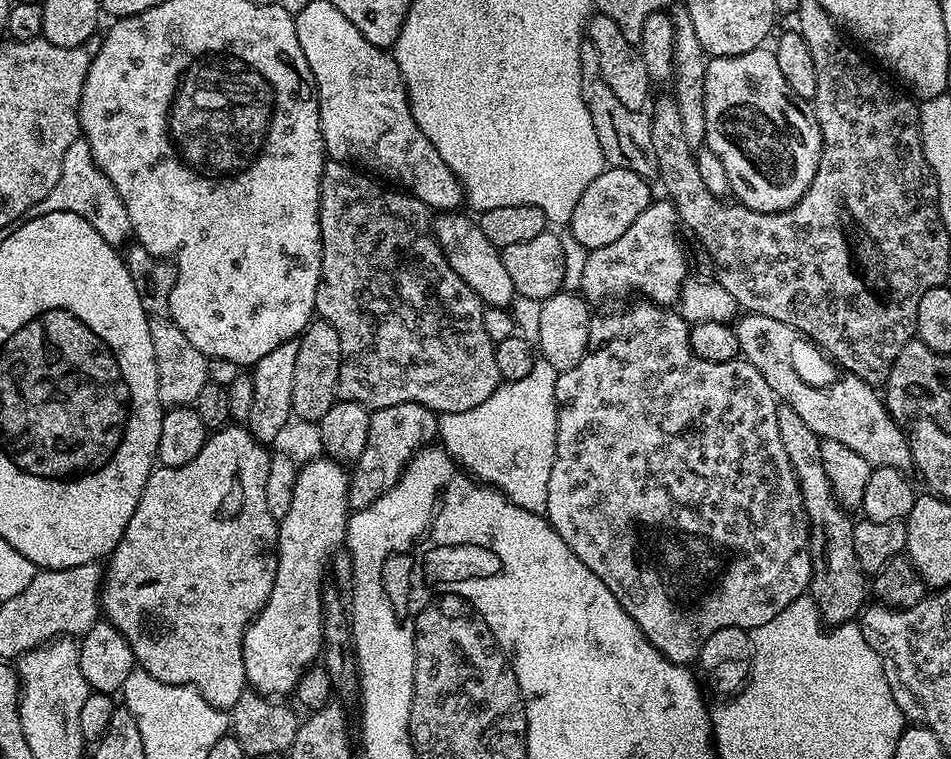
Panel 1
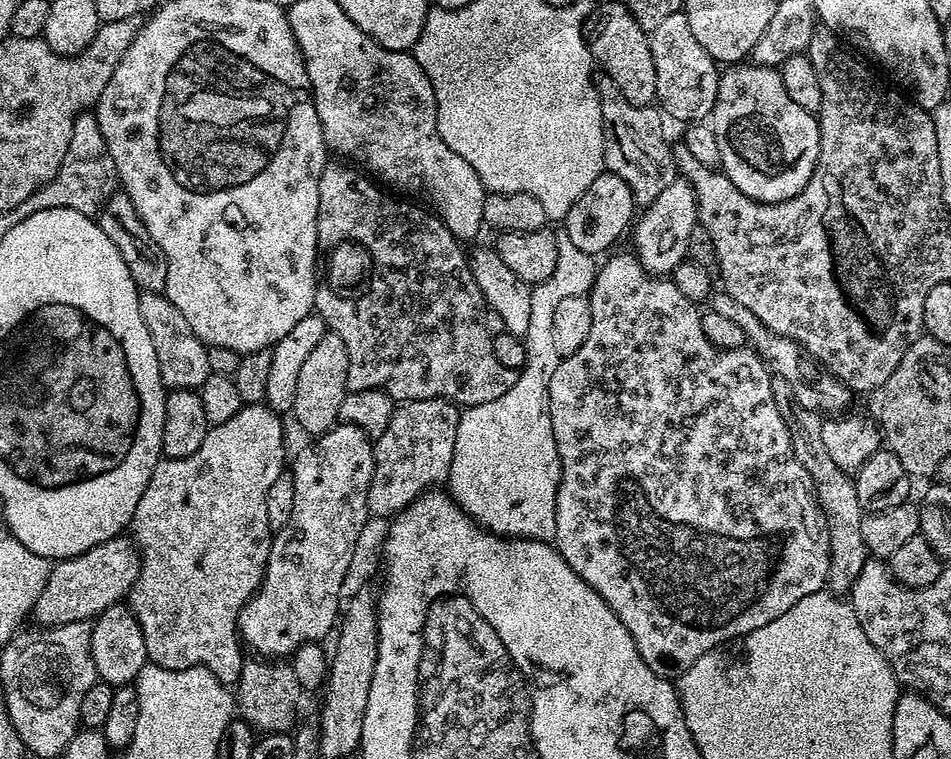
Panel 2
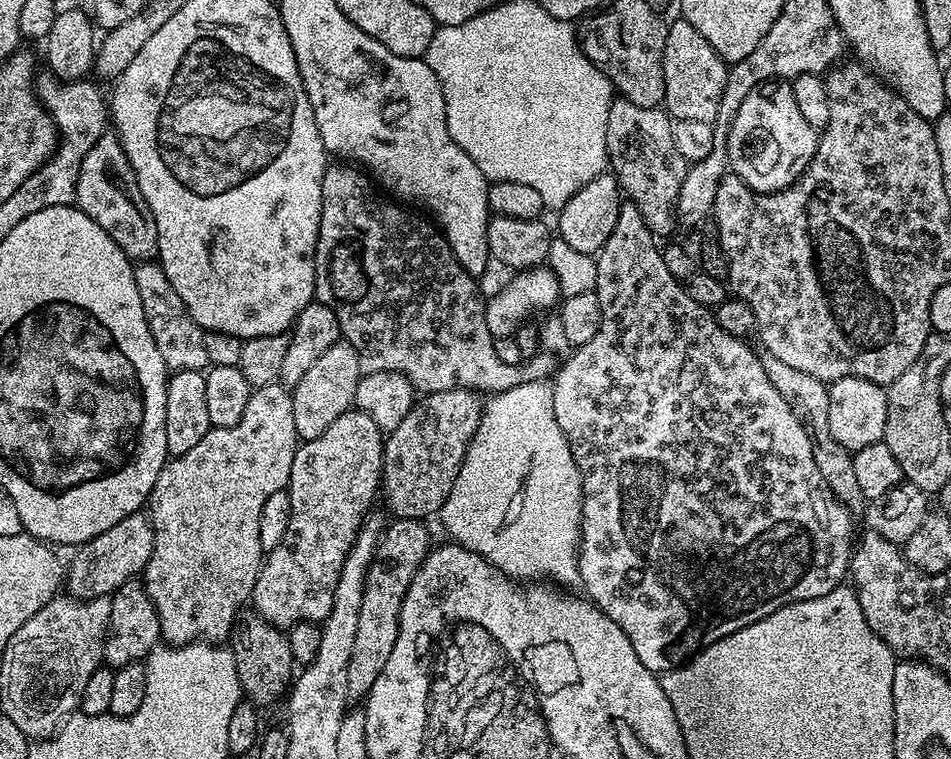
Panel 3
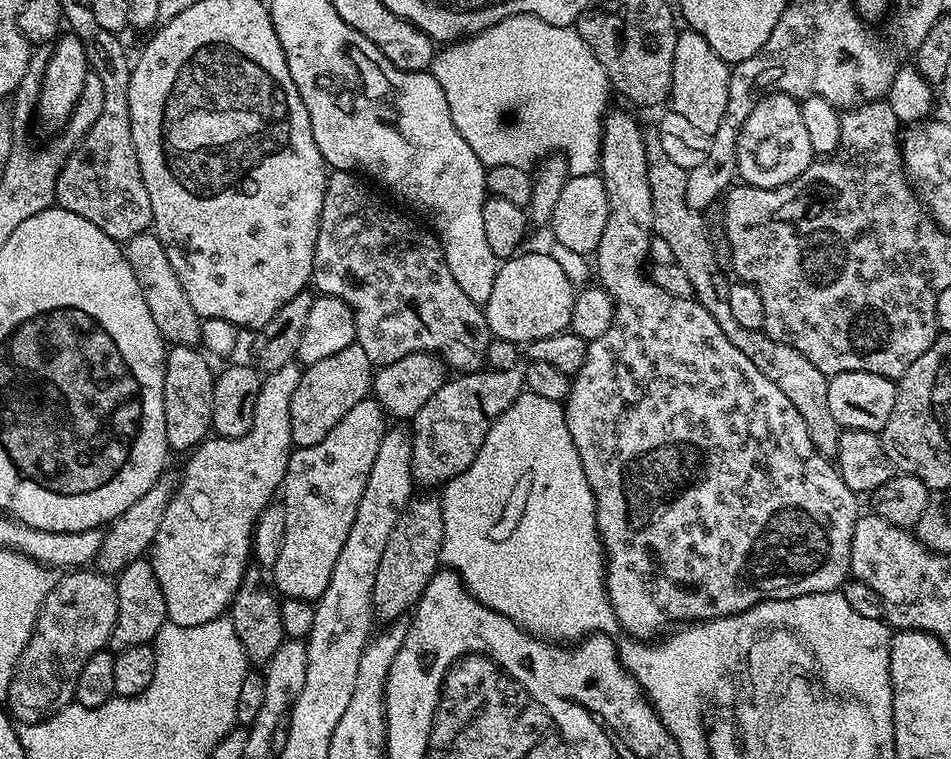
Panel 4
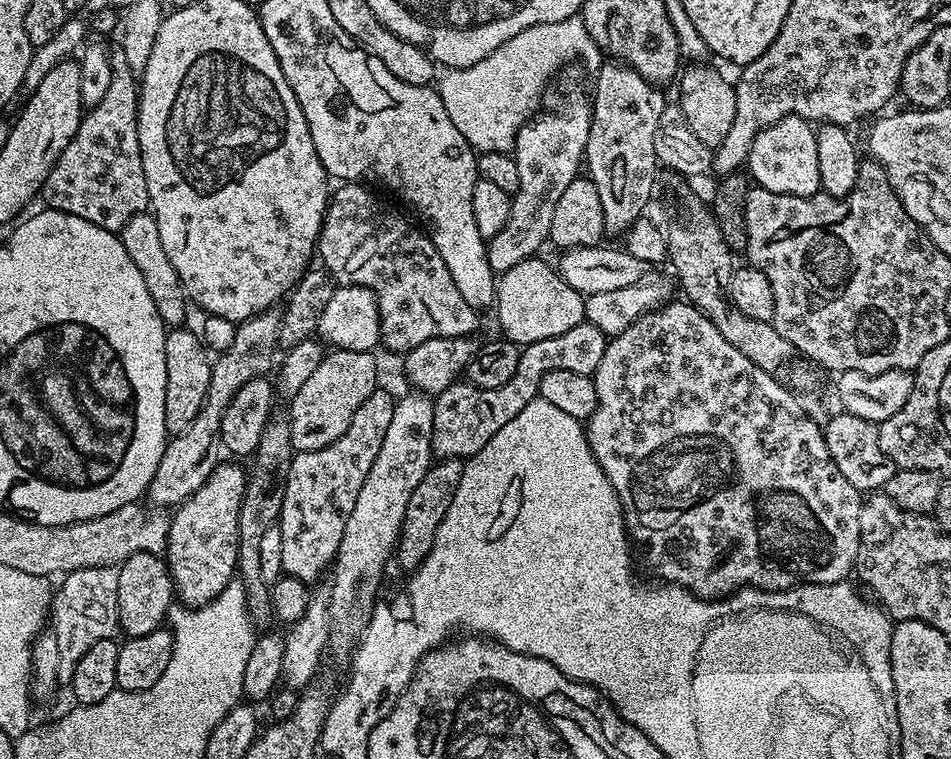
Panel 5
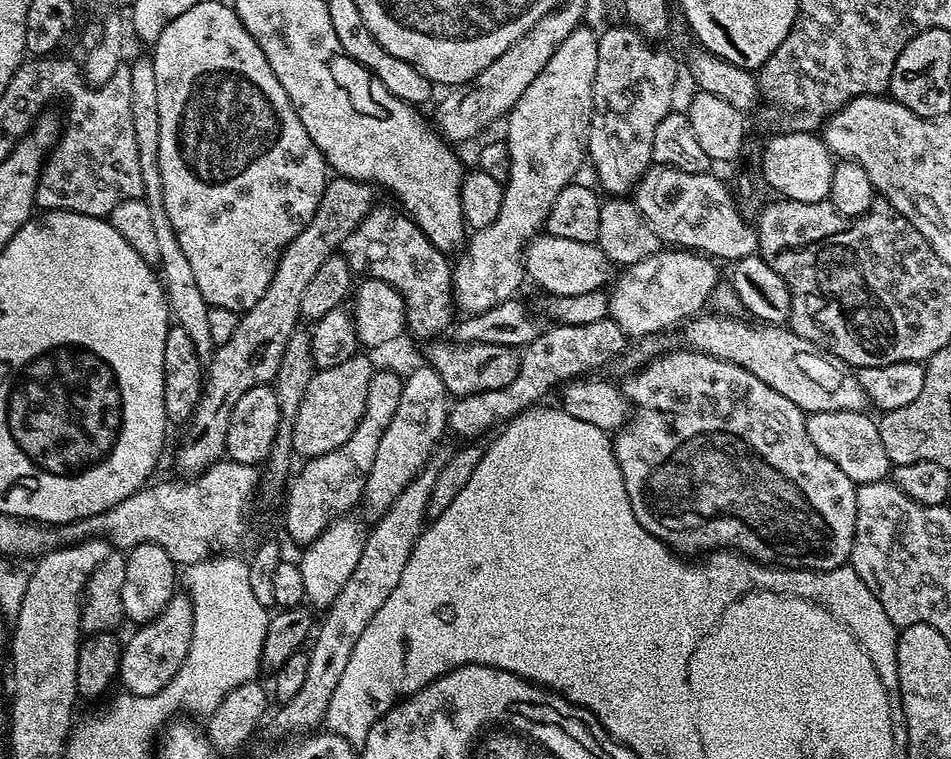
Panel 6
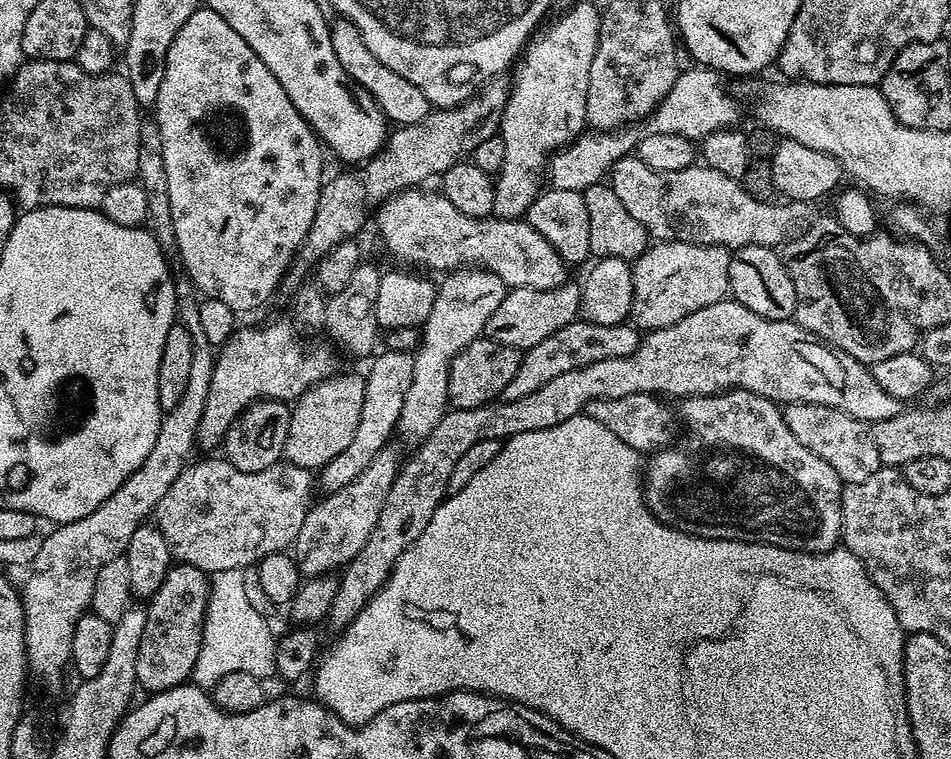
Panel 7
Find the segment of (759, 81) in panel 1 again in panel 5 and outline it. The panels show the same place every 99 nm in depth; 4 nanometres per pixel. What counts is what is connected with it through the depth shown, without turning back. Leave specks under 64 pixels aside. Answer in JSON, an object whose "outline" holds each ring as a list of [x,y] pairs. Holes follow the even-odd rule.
{"outline":[[[784,116],[768,128],[763,128],[754,138],[746,168],[759,187],[779,196],[812,196],[821,191],[816,128],[801,116]]]}

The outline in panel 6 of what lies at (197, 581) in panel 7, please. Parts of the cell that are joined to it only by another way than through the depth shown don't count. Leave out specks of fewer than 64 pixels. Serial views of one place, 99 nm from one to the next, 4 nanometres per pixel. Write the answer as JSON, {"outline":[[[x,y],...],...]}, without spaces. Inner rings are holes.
{"outline":[[[177,594],[170,598],[166,610],[150,622],[139,625],[129,640],[123,641],[120,650],[119,683],[124,683],[123,691],[130,696],[153,696],[167,686],[174,674],[186,662],[193,634],[194,614],[187,594]]]}

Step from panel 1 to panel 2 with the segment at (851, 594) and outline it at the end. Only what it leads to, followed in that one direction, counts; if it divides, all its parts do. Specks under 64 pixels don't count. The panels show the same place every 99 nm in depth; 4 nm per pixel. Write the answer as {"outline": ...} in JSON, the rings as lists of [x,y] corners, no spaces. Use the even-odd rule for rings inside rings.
{"outline":[[[773,375],[774,406],[782,414],[786,422],[786,430],[790,430],[790,442],[794,446],[794,455],[812,479],[812,488],[816,492],[816,501],[824,511],[826,526],[830,534],[830,570],[827,587],[837,594],[851,593],[858,574],[862,574],[862,566],[870,559],[866,542],[862,542],[862,518],[866,515],[863,506],[858,502],[856,481],[847,472],[843,472],[830,458],[822,439],[824,420],[820,412],[810,410],[794,398],[794,390],[790,390],[790,382],[786,378]]]}

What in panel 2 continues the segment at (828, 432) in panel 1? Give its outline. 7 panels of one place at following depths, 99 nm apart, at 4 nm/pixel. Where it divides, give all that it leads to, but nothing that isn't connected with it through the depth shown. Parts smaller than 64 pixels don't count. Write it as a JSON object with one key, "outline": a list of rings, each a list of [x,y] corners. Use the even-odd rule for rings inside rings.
{"outline":[[[717,291],[711,297],[710,308],[711,311],[738,322],[738,326],[742,326],[742,330],[746,330],[746,338],[752,351],[770,365],[771,371],[775,375],[786,378],[786,382],[790,382],[790,390],[794,390],[794,398],[798,398],[798,402],[802,402],[802,406],[824,414],[840,414],[847,409],[844,407],[854,399],[853,393],[844,385],[843,380],[838,379],[827,370],[821,370],[816,361],[796,341],[774,334],[774,330],[762,326],[762,322],[758,318],[754,318],[753,312],[746,310],[746,306],[742,306],[742,302],[734,302],[734,298],[730,298],[728,292]]]}

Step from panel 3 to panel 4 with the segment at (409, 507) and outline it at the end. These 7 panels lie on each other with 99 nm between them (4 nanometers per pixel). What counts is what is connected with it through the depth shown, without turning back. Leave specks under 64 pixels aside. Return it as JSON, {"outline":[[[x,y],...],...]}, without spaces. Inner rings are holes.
{"outline":[[[520,366],[501,372],[491,370],[465,372],[453,375],[453,377],[453,380],[452,377],[445,379],[444,385],[438,390],[434,390],[434,395],[426,401],[426,406],[422,406],[422,410],[418,410],[418,414],[410,421],[412,478],[417,485],[425,484],[428,487],[425,489],[428,490],[435,489],[432,488],[435,484],[437,486],[447,484],[455,476],[462,474],[462,470],[466,470],[466,466],[470,466],[470,462],[474,462],[488,433],[490,423],[488,412],[492,412],[491,414],[504,412],[515,400],[520,399],[520,393],[525,391],[524,369]]]}

